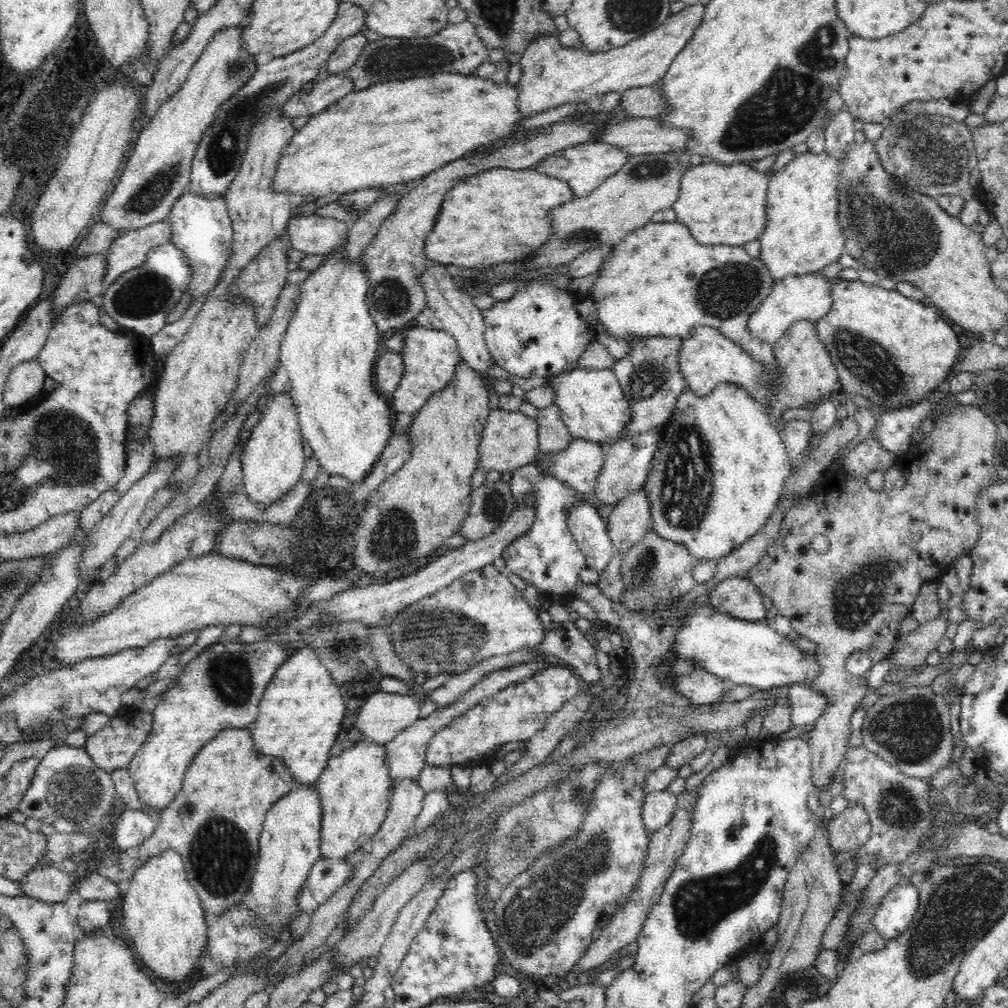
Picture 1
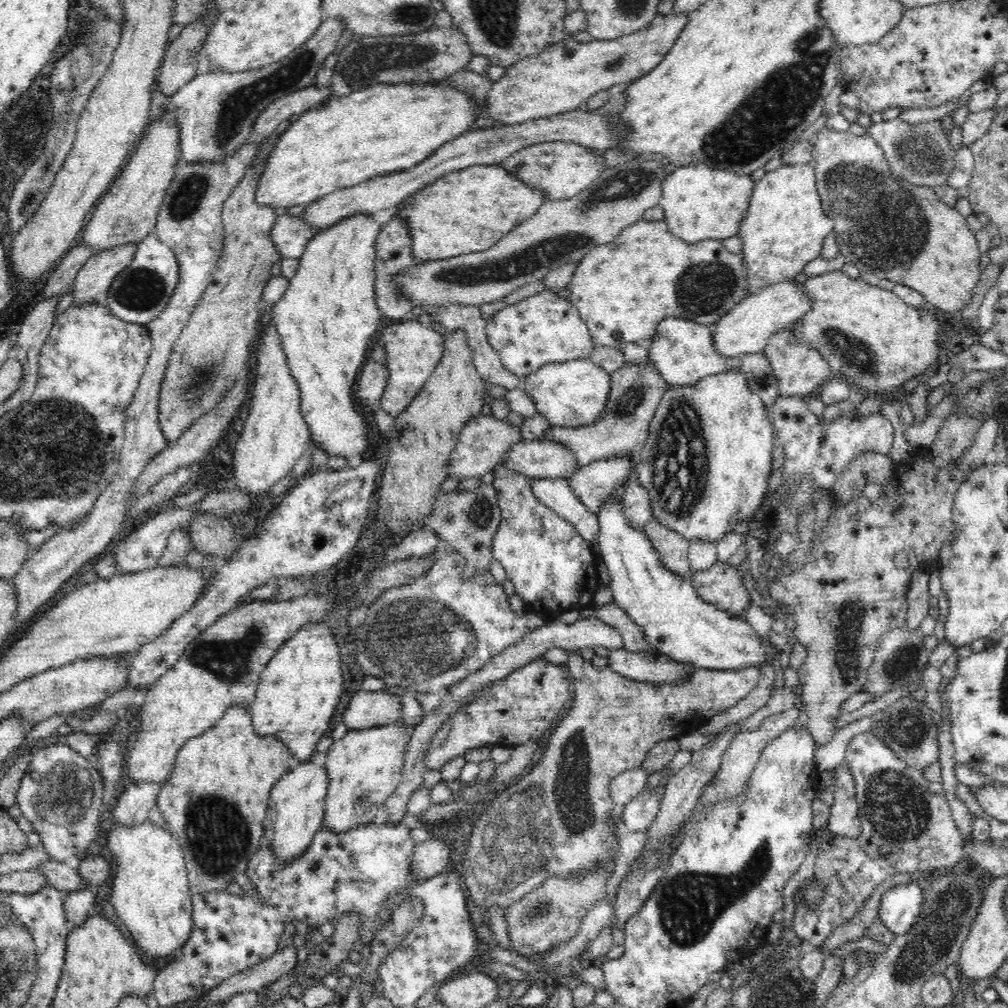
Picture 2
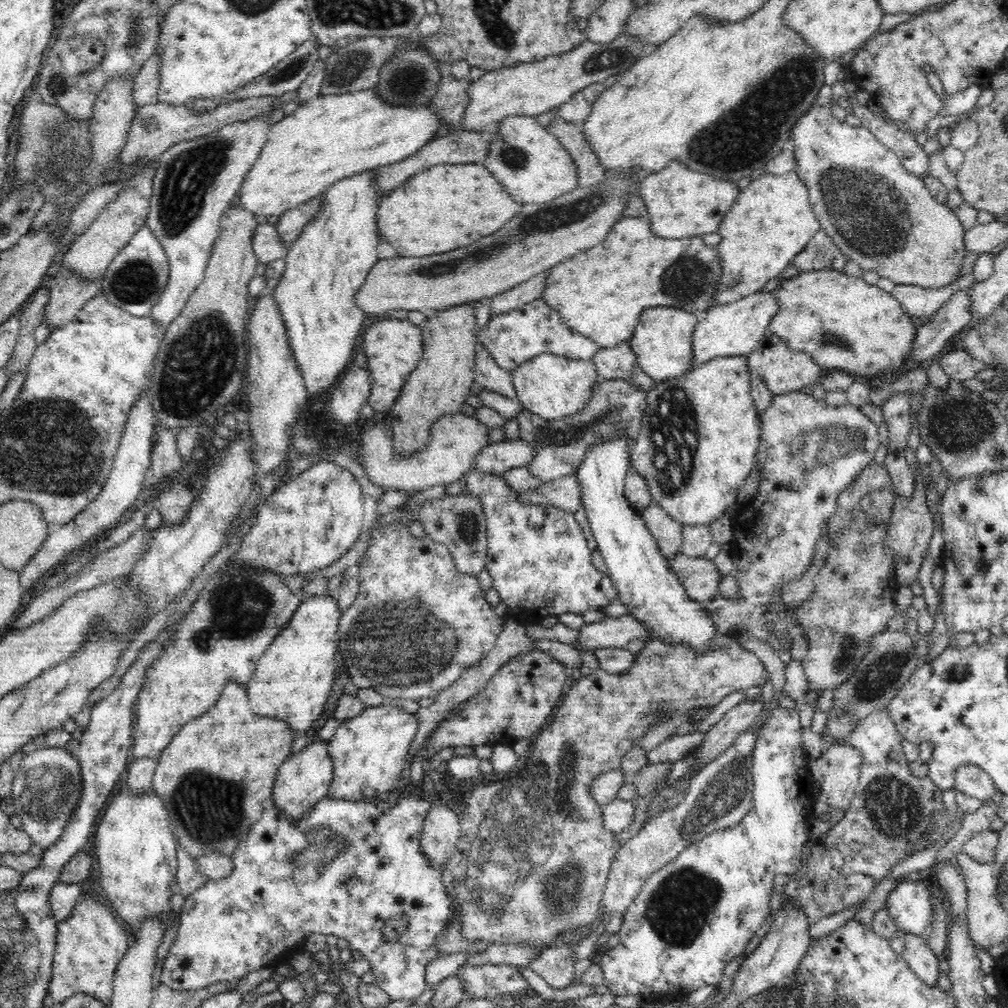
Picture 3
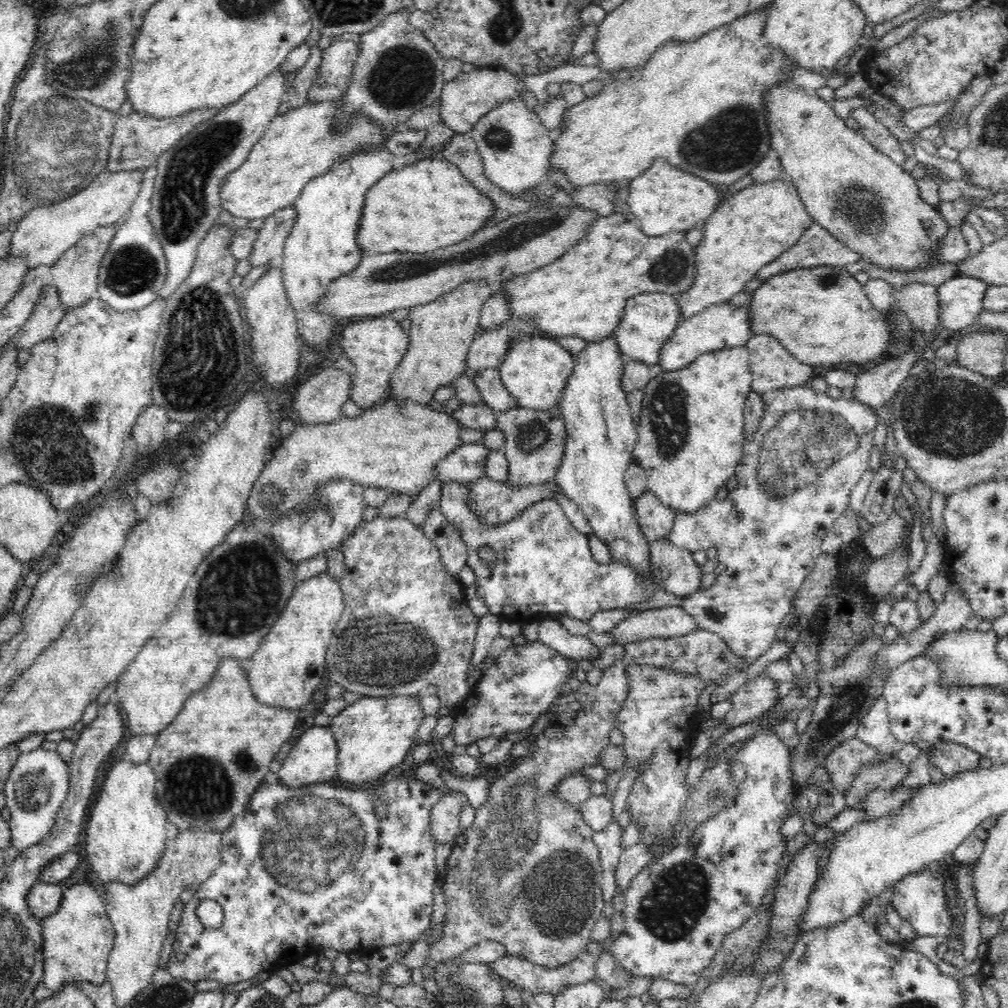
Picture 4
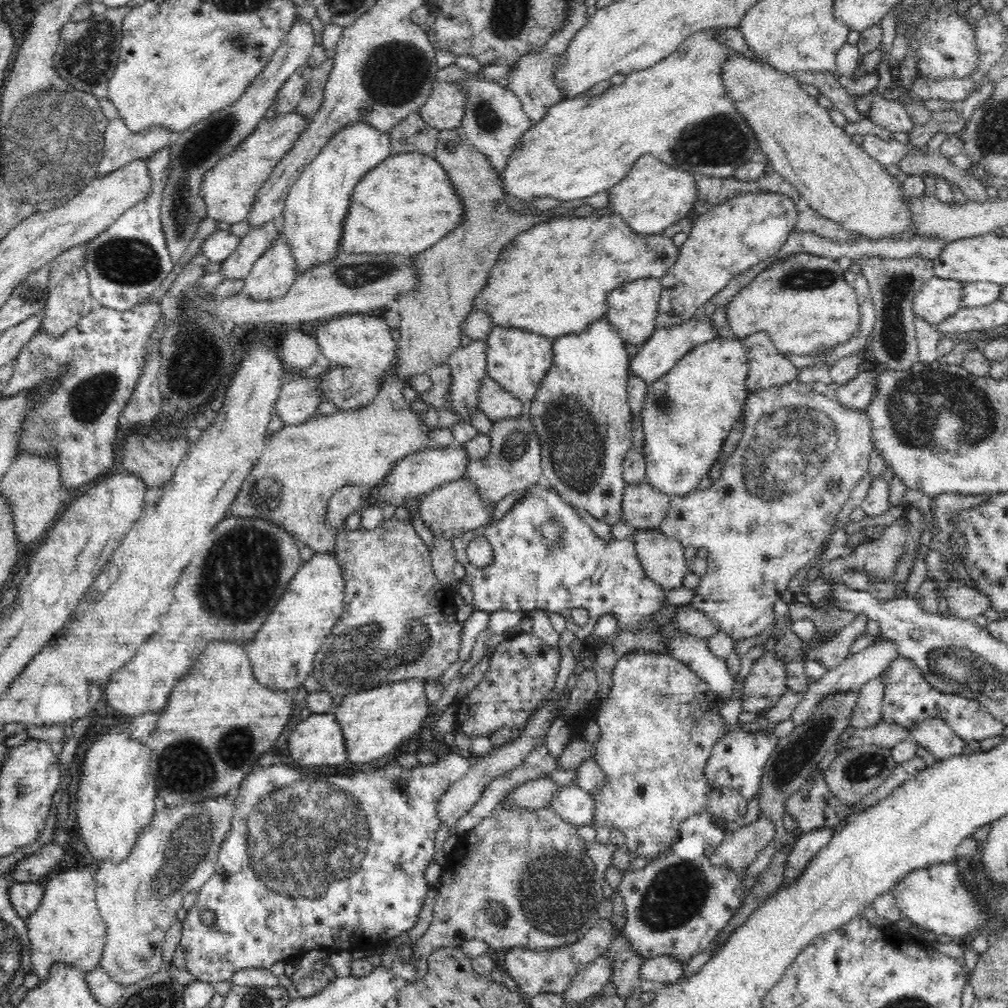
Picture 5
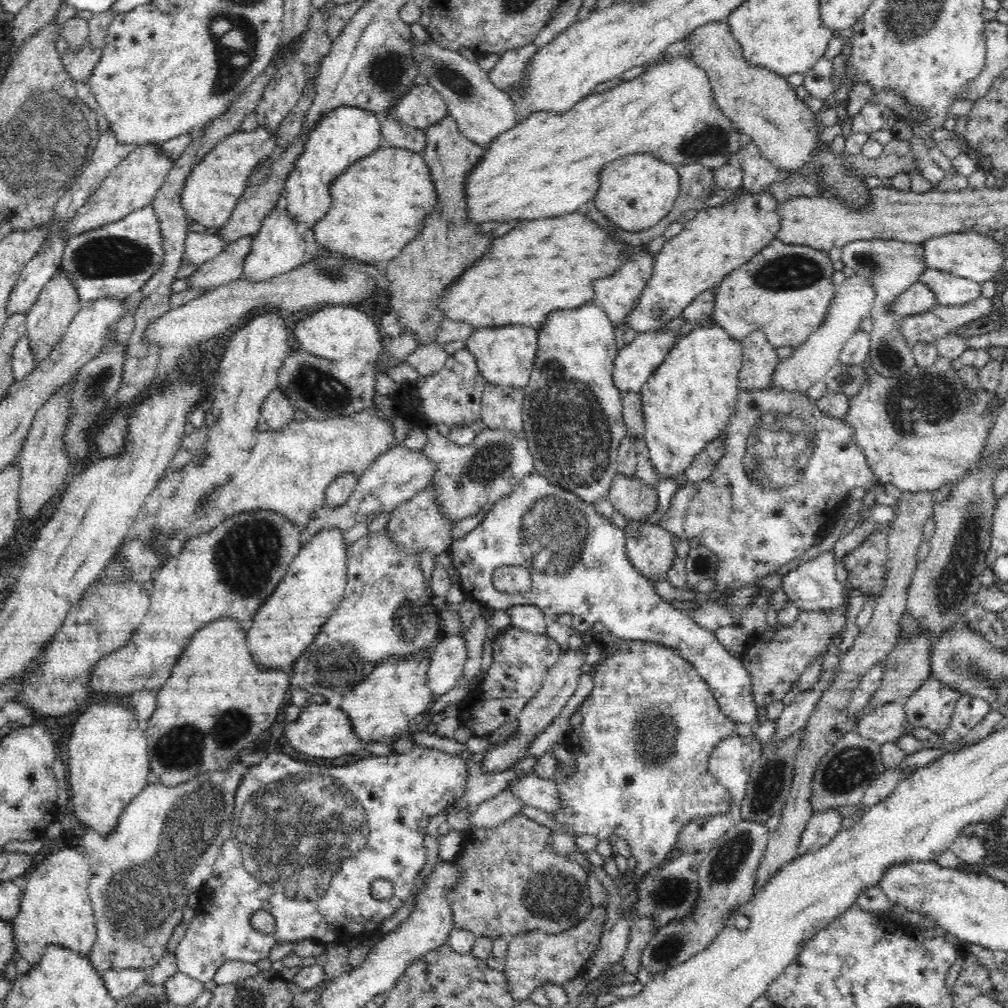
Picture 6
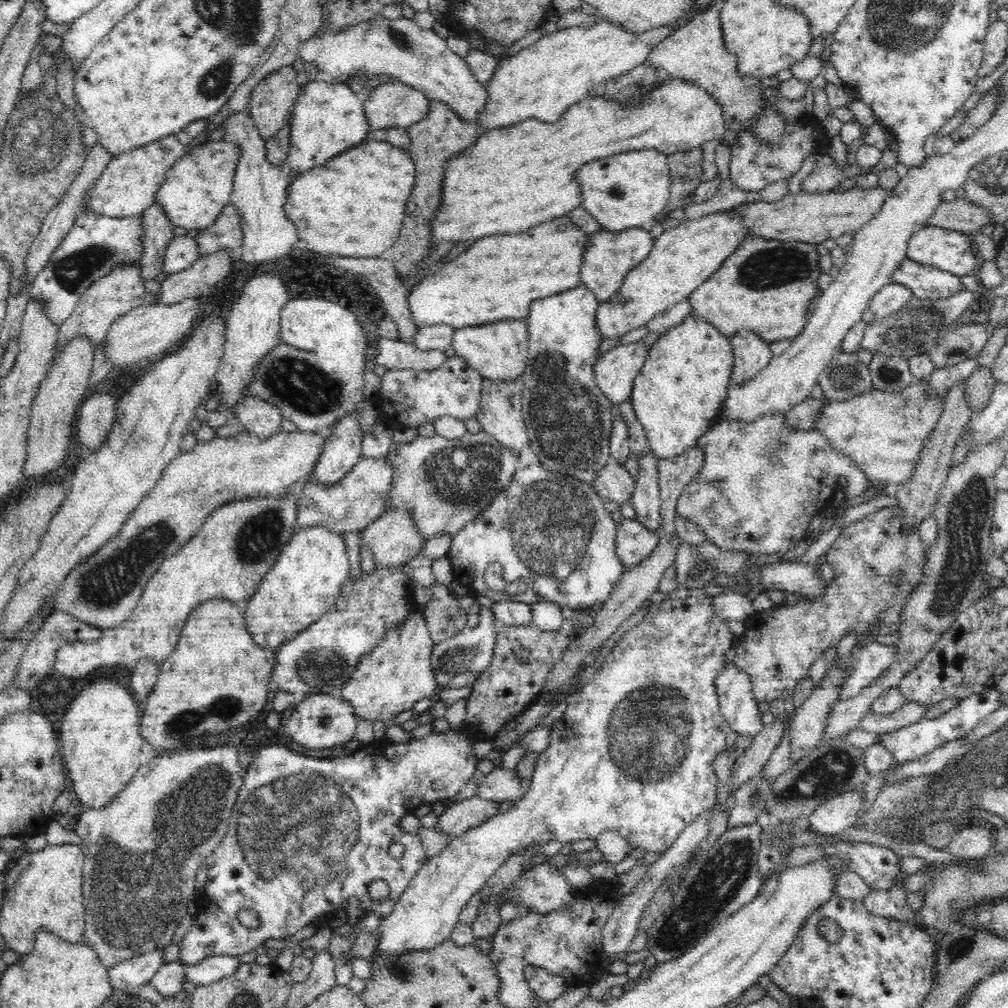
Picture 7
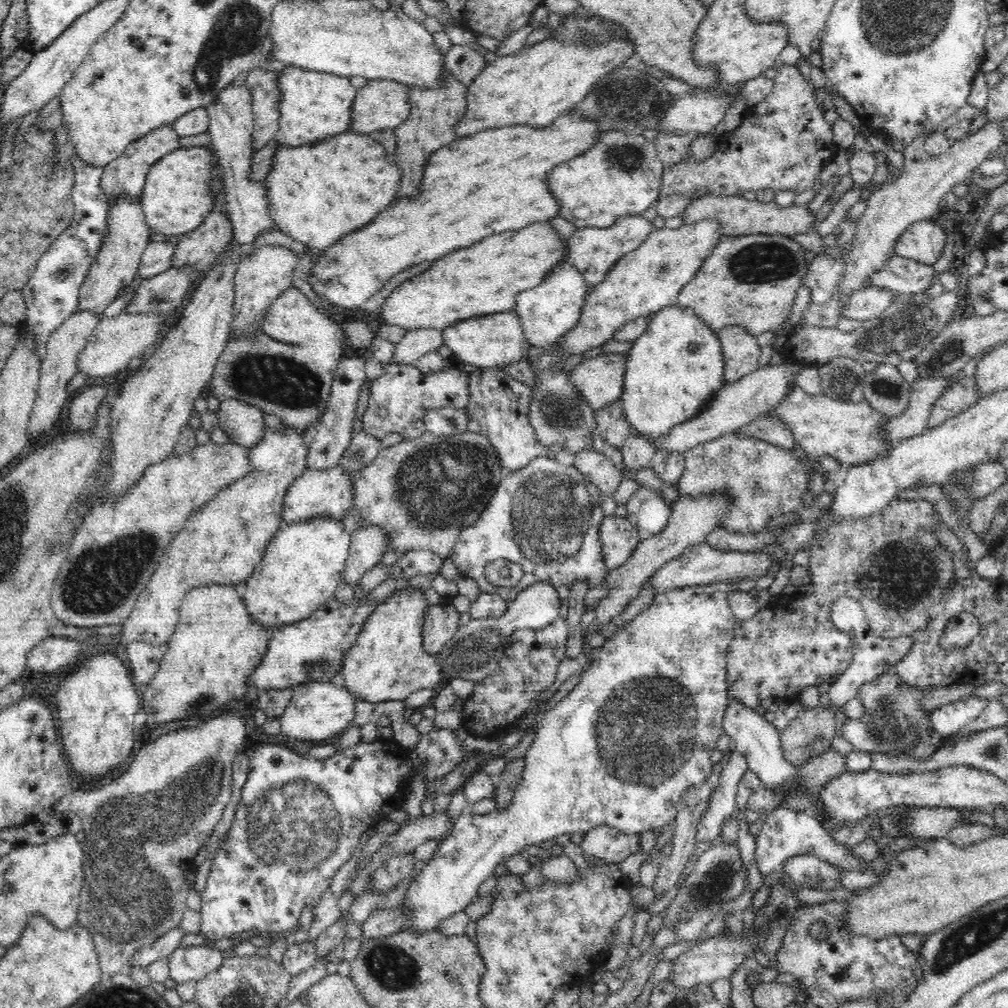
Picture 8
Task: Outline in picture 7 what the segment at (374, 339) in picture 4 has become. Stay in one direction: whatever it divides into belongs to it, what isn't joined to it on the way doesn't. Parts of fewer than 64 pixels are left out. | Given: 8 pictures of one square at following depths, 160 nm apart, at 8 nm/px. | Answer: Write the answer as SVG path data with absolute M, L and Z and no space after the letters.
M291 298L281 310L281 339L284 343L275 346L253 372L253 381L247 386L247 392L273 404L283 418L296 424L300 432L326 432L344 418L350 411L360 408L364 400L360 396L364 388L364 356L366 356L366 332L360 326L358 318L334 302L320 298Z

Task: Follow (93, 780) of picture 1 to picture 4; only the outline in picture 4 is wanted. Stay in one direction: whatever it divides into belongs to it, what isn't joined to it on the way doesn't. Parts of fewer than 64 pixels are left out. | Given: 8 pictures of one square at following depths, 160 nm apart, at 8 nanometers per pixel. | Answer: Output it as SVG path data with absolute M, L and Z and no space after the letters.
M42 747L37 749L20 754L3 790L11 816L9 846L21 851L40 842L52 830L58 811L69 791L70 777L67 763L58 752L43 750Z

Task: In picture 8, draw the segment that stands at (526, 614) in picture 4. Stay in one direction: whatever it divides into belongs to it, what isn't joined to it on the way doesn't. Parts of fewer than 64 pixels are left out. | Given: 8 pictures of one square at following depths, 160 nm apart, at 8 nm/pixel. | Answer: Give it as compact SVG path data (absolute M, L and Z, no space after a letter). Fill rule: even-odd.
M547 456L536 457L532 459L532 462L529 462L526 466L523 466L521 470L518 472L514 472L514 474L510 474L510 476L506 476L500 484L498 484L498 488L496 488L495 493L490 500L488 507L484 510L484 513L481 515L481 518L478 520L477 524L470 526L462 530L458 542L454 546L452 553L448 558L454 561L454 564L457 566L458 570L461 573L462 577L470 577L475 580L482 591L496 593L499 594L505 601L512 600L521 590L524 590L527 586L534 584L535 582L546 581L550 582L550 584L554 585L554 588L558 588L561 584L569 586L578 579L582 579L588 583L588 588L591 586L597 585L600 581L606 580L606 576L608 576L608 570L604 566L604 557L602 557L602 545L600 545L600 524L602 524L602 520L604 520L604 512L602 512L601 503L602 503L602 494L598 491L598 488L590 482L584 475L582 475L576 467L572 466L571 463L563 465L560 464L557 459L553 459ZM498 559L506 559L513 563L518 563L519 566L522 567L524 575L519 580L516 586L511 588L504 586L496 586L492 585L486 579L486 574L484 574L484 570L486 570L486 566L488 564L494 562ZM728 702L724 714L724 730L732 740L732 750L744 754L748 769L760 779L761 787L782 788L796 776L796 767L785 760L780 746L778 729L766 721L764 715L756 713L755 709L744 706L741 702Z

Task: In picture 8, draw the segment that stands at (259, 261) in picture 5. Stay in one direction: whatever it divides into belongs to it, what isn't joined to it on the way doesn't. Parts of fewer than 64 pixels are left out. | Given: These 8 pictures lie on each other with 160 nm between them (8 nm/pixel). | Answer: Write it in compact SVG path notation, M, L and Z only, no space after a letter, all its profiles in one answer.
M244 78L232 81L225 86L206 107L209 114L209 128L212 139L210 146L219 158L216 162L220 166L223 180L224 206L227 216L233 224L233 238L251 250L253 240L258 233L274 227L275 222L268 214L269 198L265 182L252 182L249 179L249 170L252 166L252 155L255 153L251 147L252 132L254 130L254 115L252 110L252 95L250 87Z

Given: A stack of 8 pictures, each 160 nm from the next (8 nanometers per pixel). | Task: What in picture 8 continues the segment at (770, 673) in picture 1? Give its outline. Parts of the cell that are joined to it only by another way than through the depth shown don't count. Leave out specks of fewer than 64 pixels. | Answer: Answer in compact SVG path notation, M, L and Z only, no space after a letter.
M567 260L560 261L552 272L545 275L540 286L516 294L516 308L513 308L521 320L523 333L528 342L527 360L536 375L528 419L542 445L560 443L564 445L567 456L584 449L593 449L591 438L596 433L596 410L589 406L569 381L569 372L561 371L562 362L568 355L559 353L559 340L580 320L589 286L590 284L574 266Z

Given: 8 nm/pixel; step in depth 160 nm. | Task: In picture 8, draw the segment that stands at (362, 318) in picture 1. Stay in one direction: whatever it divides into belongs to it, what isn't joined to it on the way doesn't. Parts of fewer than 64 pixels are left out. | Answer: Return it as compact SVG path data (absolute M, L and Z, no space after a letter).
M287 65L277 78L277 87L281 92L280 142L290 146L309 145L351 131L351 106L357 89L350 83L350 78Z

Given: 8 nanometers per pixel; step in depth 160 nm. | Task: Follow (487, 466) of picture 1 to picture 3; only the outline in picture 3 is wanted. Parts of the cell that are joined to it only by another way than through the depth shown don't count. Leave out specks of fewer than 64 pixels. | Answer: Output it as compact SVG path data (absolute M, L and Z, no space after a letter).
M462 413L444 415L435 420L431 428L431 436L427 445L411 455L400 455L394 449L392 429L385 424L372 424L364 428L354 427L353 432L358 433L356 442L356 460L375 486L380 486L384 492L406 491L416 492L437 485L448 485L461 480L468 472L474 471L473 460L481 453L488 443L488 426L478 422L473 416Z

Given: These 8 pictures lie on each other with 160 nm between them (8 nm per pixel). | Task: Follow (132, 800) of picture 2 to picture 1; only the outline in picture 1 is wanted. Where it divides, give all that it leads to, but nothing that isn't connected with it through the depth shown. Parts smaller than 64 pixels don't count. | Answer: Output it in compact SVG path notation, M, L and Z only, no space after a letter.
M126 808L120 814L114 838L120 850L133 849L152 836L158 821L142 809Z

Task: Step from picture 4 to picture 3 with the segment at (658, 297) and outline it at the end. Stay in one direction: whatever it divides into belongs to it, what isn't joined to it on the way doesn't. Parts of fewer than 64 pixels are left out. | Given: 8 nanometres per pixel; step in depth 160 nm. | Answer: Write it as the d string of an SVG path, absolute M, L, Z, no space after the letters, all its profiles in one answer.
M649 306L642 310L628 343L635 354L637 365L649 374L654 382L679 377L694 368L691 340L698 319L699 315L692 311L670 306Z

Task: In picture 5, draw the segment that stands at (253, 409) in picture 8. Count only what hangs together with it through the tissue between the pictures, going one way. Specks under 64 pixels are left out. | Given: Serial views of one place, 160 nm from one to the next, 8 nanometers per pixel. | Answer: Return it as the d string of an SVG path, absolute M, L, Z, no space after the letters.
M296 377L296 380L287 380L281 386L274 412L280 415L286 425L299 425L316 416L316 408L323 402L317 388L317 378Z

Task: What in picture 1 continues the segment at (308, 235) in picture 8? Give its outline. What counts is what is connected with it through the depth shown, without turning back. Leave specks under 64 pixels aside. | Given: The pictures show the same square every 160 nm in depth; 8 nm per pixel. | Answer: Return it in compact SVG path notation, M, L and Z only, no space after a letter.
M494 167L463 178L444 195L435 225L424 241L427 259L468 269L488 268L534 252L550 236L548 210L576 199L570 185L536 169Z

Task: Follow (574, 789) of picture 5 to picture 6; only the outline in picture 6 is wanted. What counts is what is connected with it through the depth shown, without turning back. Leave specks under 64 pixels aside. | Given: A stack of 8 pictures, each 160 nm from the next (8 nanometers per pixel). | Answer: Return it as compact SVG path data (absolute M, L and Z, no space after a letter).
M526 773L512 781L509 788L522 802L544 812L554 814L561 805L557 786L552 779L540 778L534 773Z

